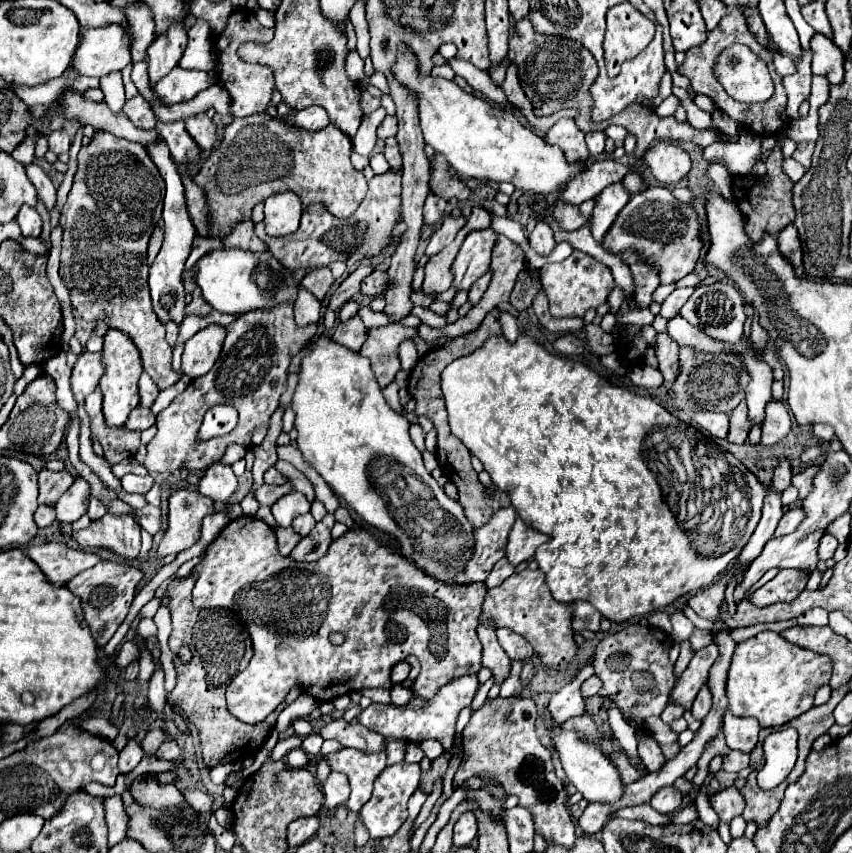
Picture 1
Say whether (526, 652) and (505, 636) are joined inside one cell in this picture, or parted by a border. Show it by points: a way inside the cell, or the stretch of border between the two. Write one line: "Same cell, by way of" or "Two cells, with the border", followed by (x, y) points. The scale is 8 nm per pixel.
Same cell, by way of (512, 652)

